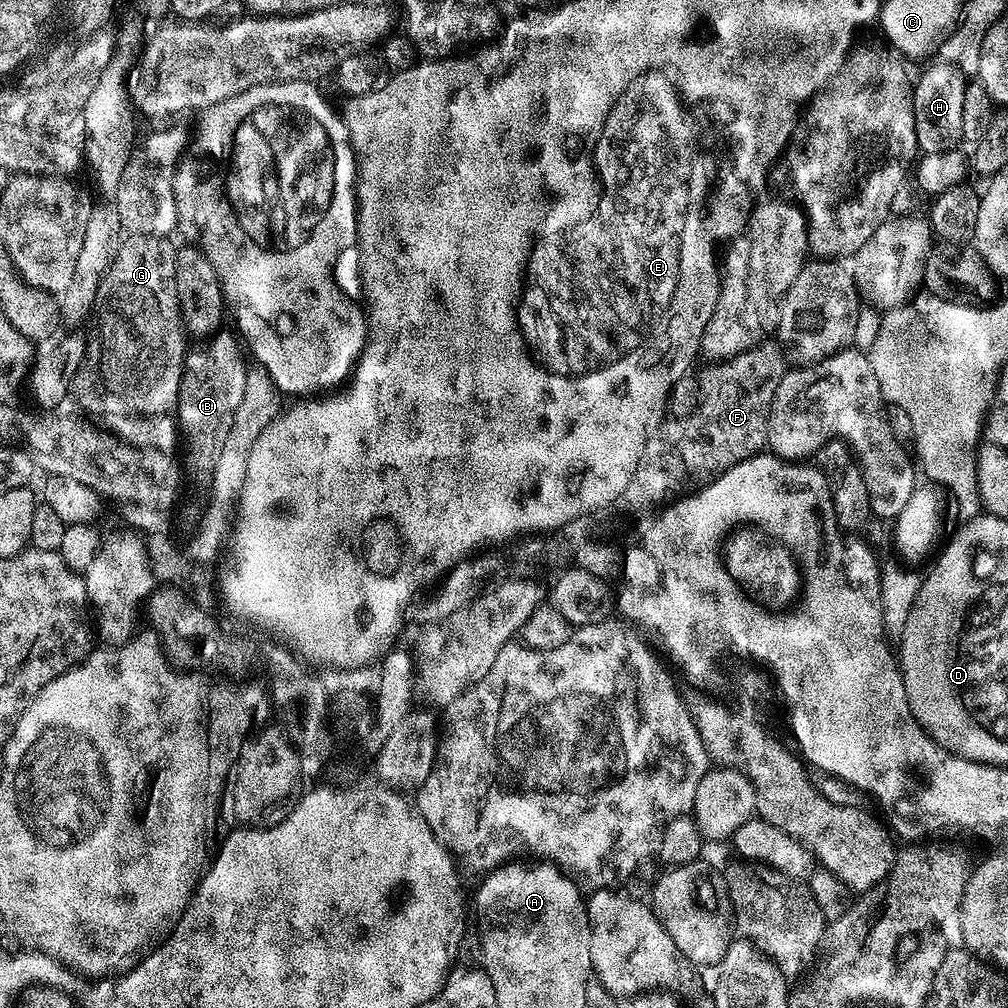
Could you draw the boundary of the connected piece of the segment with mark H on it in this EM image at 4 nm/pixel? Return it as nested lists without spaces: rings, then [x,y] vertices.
[[[939,63],[930,65],[912,89],[916,147],[921,153],[947,152],[962,140],[962,101],[966,95],[966,76],[954,64]]]

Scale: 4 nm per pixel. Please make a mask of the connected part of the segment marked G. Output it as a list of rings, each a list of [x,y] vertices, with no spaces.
[[[129,235],[123,241],[118,254],[113,258],[112,264],[106,270],[102,282],[96,291],[96,306],[94,309],[94,320],[96,316],[96,333],[88,340],[88,349],[84,352],[84,360],[76,371],[72,380],[71,395],[88,412],[93,412],[96,418],[103,418],[106,413],[122,414],[126,416],[162,416],[169,414],[175,409],[176,403],[180,401],[180,387],[184,381],[184,361],[190,351],[189,337],[186,335],[184,326],[184,315],[180,313],[180,299],[176,289],[176,254],[177,245],[172,245],[171,239],[163,236],[133,236]]]

